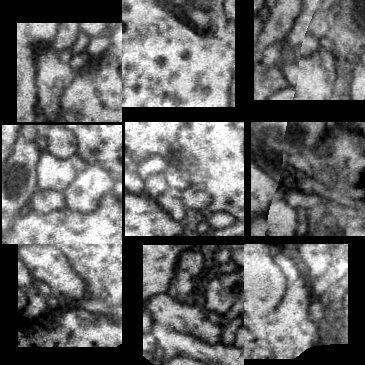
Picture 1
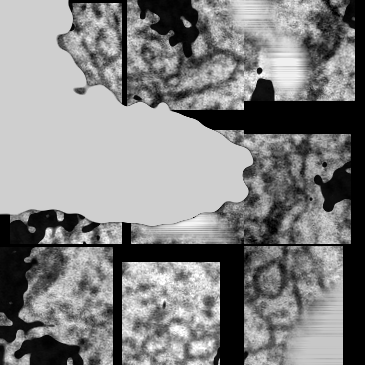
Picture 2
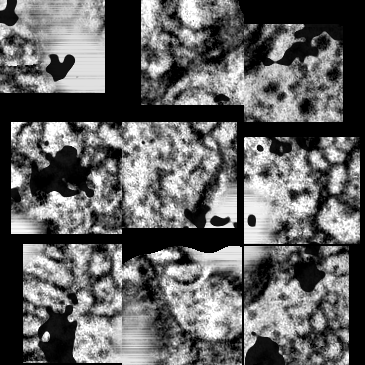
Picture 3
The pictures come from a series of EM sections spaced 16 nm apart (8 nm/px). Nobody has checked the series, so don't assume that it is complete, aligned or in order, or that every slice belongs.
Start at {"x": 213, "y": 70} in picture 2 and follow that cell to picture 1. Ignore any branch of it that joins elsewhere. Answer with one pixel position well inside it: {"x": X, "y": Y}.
{"x": 189, "y": 320}

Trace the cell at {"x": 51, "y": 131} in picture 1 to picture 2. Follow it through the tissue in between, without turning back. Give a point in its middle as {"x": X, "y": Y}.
{"x": 269, "y": 280}

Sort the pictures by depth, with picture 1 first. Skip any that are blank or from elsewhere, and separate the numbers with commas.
1, 3, 2

